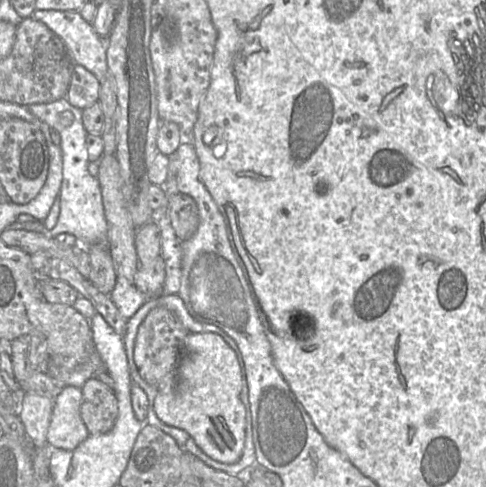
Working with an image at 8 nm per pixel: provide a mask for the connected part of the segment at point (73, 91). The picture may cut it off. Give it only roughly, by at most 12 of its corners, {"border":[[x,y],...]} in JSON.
{"border":[[75,64],[66,94],[85,109],[98,102],[100,82]]}

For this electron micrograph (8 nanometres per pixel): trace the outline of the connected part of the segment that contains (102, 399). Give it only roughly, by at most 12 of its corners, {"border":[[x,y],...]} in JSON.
{"border":[[96,377],[81,391],[89,435],[110,431],[118,417],[114,392]]}

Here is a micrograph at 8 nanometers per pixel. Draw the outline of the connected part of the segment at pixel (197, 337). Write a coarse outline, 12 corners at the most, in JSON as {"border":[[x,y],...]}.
{"border":[[189,333],[154,411],[236,463],[245,407],[236,353]]}

